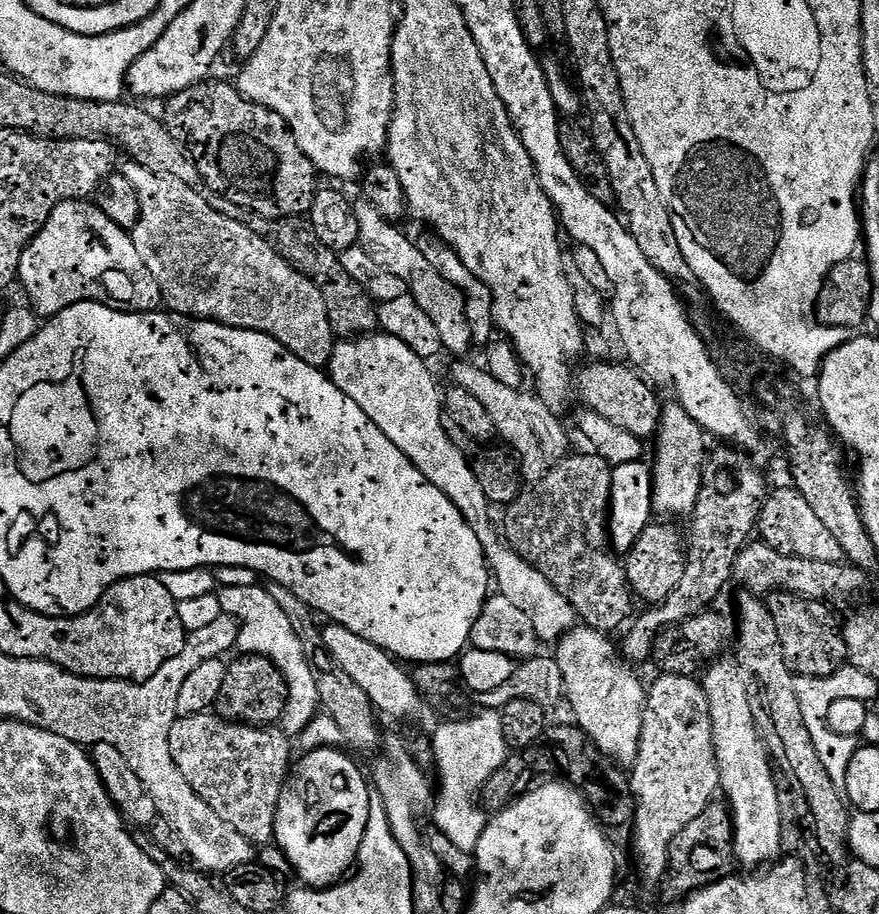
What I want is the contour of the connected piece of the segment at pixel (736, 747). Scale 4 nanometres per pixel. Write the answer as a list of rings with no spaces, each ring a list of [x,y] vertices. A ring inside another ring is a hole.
[[[713,661],[702,676],[704,693],[710,705],[711,732],[714,734],[715,760],[719,764],[721,793],[726,794],[734,823],[734,848],[737,863],[746,870],[758,870],[781,857],[781,808],[778,806],[775,771],[756,730],[754,705],[742,682],[735,661]]]

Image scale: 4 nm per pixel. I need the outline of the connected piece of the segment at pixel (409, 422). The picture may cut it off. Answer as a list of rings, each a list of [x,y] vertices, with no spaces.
[[[369,334],[341,339],[333,347],[332,357],[328,360],[326,371],[331,376],[334,386],[338,386],[338,390],[342,390],[342,394],[346,394],[346,398],[354,398],[354,402],[358,402],[358,406],[362,406],[362,414],[366,414],[366,418],[370,418],[370,422],[374,422],[374,426],[378,426],[378,430],[382,430],[382,434],[386,434],[386,438],[390,438],[390,442],[394,442],[394,446],[398,446],[398,450],[402,450],[402,454],[406,454],[406,458],[410,458],[412,465],[431,484],[438,486],[438,490],[442,490],[442,494],[446,494],[446,498],[450,498],[450,502],[454,502],[454,506],[460,511],[462,518],[466,518],[470,530],[474,530],[474,534],[478,534],[478,542],[482,542],[484,557],[488,560],[495,587],[496,584],[500,587],[497,588],[499,595],[510,598],[510,602],[514,602],[514,606],[518,606],[518,610],[522,610],[522,614],[526,614],[526,618],[530,618],[530,626],[534,626],[537,641],[559,641],[561,636],[577,627],[576,611],[570,606],[570,602],[566,602],[566,598],[562,598],[562,594],[558,594],[558,590],[554,590],[554,586],[546,578],[546,574],[542,574],[537,568],[530,566],[530,562],[523,560],[508,545],[497,521],[496,524],[492,521],[493,509],[488,503],[486,494],[482,494],[482,486],[478,486],[478,478],[474,478],[474,470],[469,457],[458,446],[454,446],[454,442],[448,437],[446,430],[442,430],[442,418],[446,415],[442,407],[442,388],[440,392],[428,367],[425,360],[418,358],[418,354],[414,354],[414,350],[410,350],[410,346],[406,346],[406,342],[387,334]]]

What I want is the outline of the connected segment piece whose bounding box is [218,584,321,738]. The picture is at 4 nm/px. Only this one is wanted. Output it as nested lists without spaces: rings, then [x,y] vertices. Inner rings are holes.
[[[236,584],[233,588],[223,588],[219,589],[218,595],[224,607],[224,615],[234,617],[240,624],[236,648],[244,654],[253,652],[270,658],[270,662],[274,662],[274,666],[278,666],[278,670],[282,670],[282,674],[286,678],[288,701],[284,711],[282,729],[289,738],[296,738],[299,732],[304,732],[311,726],[316,712],[321,711],[318,682],[314,682],[312,667],[308,656],[304,653],[302,642],[298,638],[298,634],[294,634],[294,626],[290,626],[290,618],[286,616],[282,606],[278,606],[278,602],[274,602],[267,587],[247,588],[244,584]]]

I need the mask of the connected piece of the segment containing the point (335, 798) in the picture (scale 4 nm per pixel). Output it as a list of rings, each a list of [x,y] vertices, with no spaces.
[[[316,748],[297,759],[288,773],[278,798],[274,844],[284,852],[291,871],[300,875],[301,885],[317,890],[331,888],[357,863],[369,818],[370,784],[365,773],[360,773],[346,753]]]

